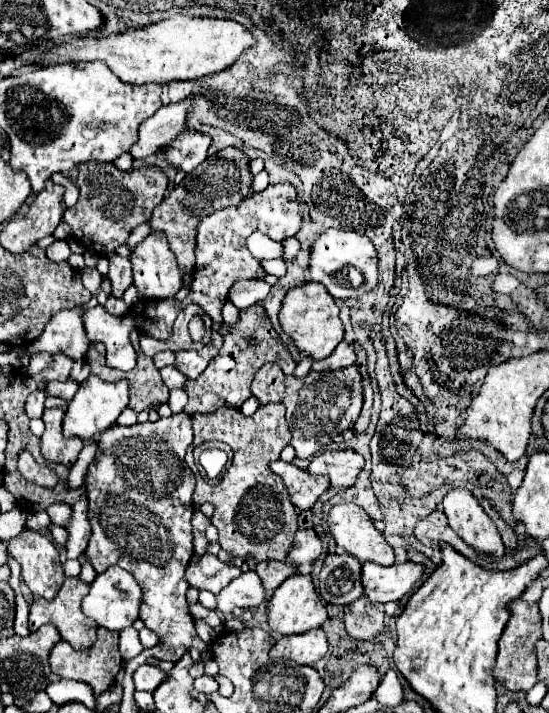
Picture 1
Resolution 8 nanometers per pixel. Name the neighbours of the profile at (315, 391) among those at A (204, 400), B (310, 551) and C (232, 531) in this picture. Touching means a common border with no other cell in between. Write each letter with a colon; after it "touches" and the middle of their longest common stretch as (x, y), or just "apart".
A: touches (262, 366)
B: apart
C: touches (284, 416)

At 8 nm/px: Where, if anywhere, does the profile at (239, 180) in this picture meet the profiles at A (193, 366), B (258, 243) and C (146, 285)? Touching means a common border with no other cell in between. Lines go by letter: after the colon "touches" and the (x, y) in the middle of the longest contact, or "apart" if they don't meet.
A: touches (205, 217)
B: apart
C: touches (170, 249)

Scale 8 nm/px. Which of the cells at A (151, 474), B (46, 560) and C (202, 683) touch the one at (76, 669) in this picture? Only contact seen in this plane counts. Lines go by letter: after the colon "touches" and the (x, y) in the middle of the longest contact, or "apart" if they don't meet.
A: touches (119, 671)
B: apart
C: apart

